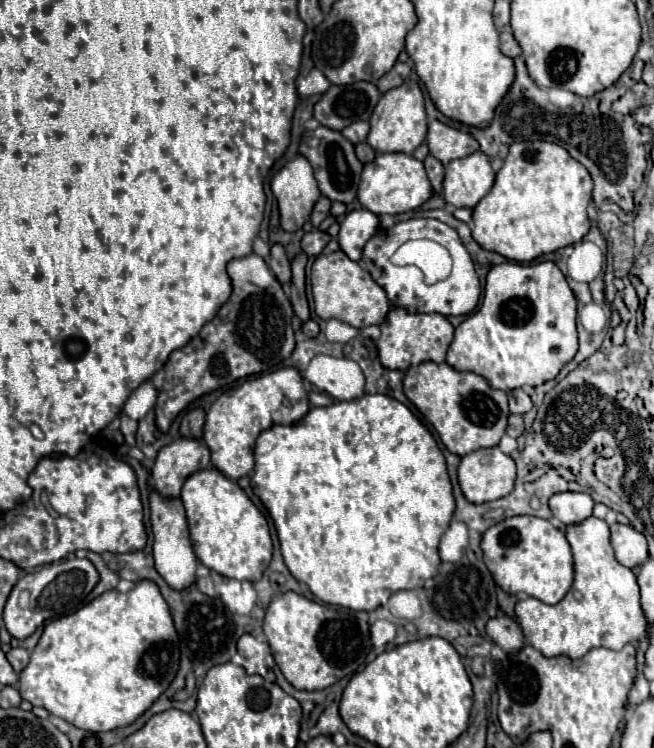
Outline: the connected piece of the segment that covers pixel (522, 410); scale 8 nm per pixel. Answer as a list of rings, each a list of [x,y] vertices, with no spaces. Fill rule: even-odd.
[[[520,388],[508,392],[508,402],[510,402],[510,412],[512,414],[526,414],[532,408],[530,396]]]

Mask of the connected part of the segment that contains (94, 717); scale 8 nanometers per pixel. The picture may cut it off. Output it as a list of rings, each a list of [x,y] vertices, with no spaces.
[[[140,580],[134,590],[120,594],[104,592],[78,612],[50,622],[36,648],[30,654],[28,666],[20,672],[18,690],[32,706],[42,706],[50,714],[64,718],[76,728],[88,732],[104,732],[132,724],[152,702],[170,686],[178,670],[178,634],[172,624],[168,604],[158,586],[150,580]]]

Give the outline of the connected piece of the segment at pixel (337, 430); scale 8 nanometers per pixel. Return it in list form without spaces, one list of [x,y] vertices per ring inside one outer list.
[[[364,394],[362,398],[350,400],[350,402],[334,402],[324,408],[312,408],[302,420],[290,424],[290,426],[272,426],[264,430],[254,446],[254,476],[252,476],[252,490],[268,510],[278,540],[280,540],[280,550],[284,556],[284,564],[288,566],[290,574],[298,580],[304,582],[310,592],[334,606],[344,606],[350,610],[376,610],[378,606],[385,604],[390,598],[390,594],[400,592],[400,590],[416,590],[420,588],[428,578],[432,578],[438,570],[440,556],[438,556],[438,542],[440,536],[446,532],[452,512],[454,512],[454,498],[452,498],[452,484],[446,472],[446,462],[436,446],[434,436],[426,430],[426,426],[398,400],[388,398],[384,394]]]

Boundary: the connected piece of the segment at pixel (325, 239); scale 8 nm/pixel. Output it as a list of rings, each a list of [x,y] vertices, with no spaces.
[[[318,230],[318,232],[304,234],[304,238],[302,238],[300,244],[302,244],[302,252],[310,258],[310,256],[318,256],[328,242],[330,242],[330,236],[326,232]]]

